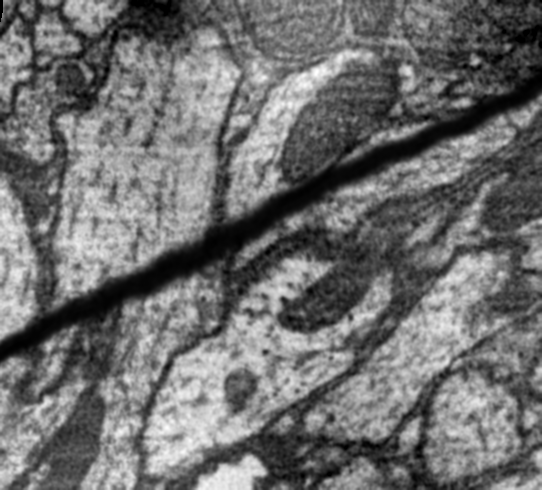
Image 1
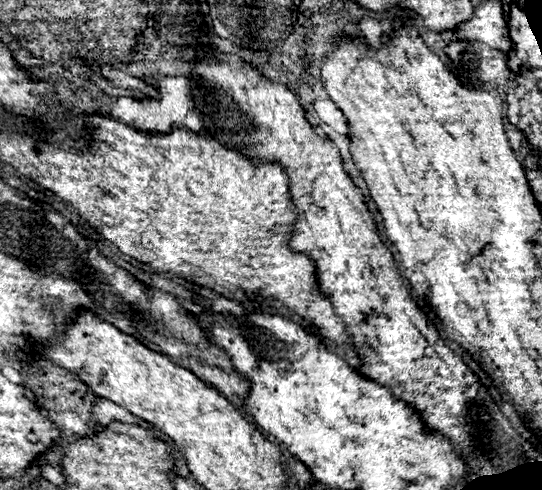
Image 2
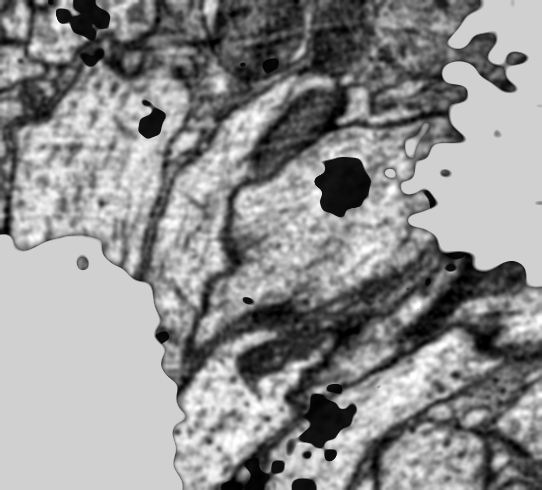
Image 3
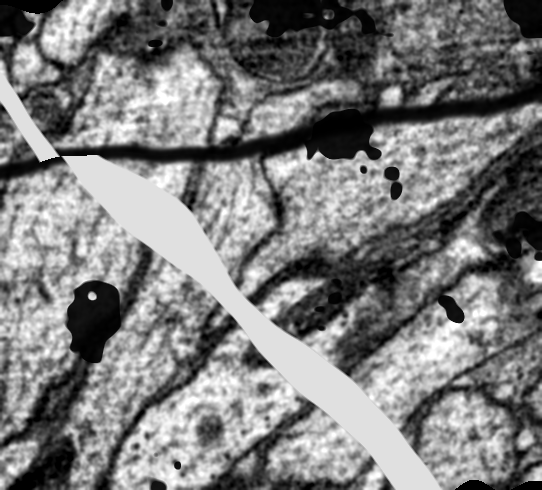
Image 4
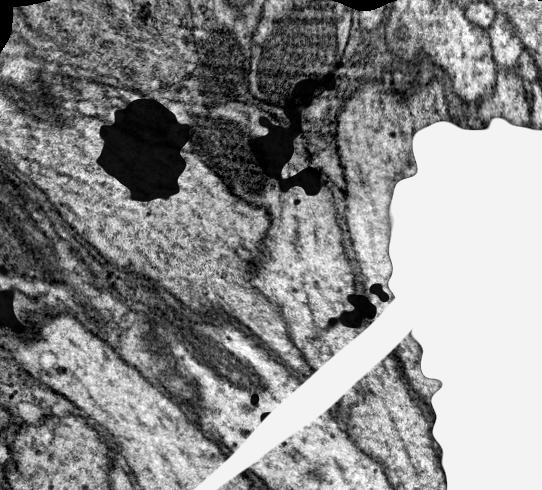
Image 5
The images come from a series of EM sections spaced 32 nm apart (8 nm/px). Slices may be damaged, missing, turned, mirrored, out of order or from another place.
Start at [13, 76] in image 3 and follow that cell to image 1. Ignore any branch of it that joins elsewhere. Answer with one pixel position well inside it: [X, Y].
[51, 38]

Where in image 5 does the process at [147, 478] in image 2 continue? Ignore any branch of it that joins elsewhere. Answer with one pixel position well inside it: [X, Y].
[62, 465]

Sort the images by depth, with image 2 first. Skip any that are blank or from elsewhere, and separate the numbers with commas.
2, 3, 5, 4, 1

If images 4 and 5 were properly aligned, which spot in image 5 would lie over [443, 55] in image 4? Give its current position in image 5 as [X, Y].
[136, 73]

